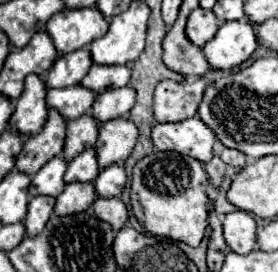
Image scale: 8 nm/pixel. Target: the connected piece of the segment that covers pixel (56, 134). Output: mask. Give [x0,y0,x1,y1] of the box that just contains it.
[16,108,66,176]

